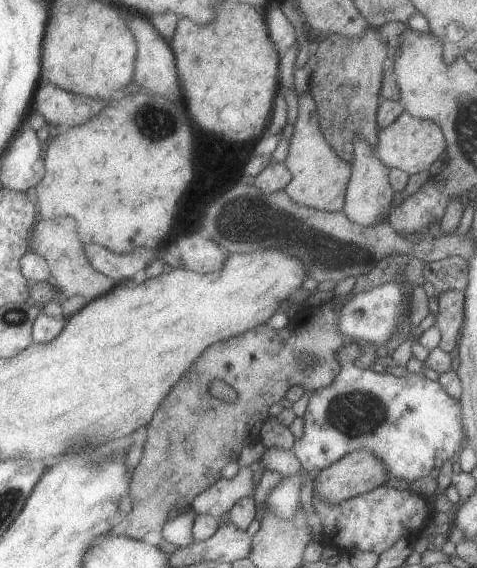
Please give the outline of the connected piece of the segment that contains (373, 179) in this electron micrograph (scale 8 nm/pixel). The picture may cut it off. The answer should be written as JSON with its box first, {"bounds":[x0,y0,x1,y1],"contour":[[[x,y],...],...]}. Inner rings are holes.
{"bounds":[343,134,395,227],"contour":[[[361,134],[354,137],[354,161],[351,164],[352,174],[343,211],[351,221],[365,227],[383,223],[384,215],[391,211],[390,203],[395,192],[390,184],[390,167],[379,159],[376,149]]]}

